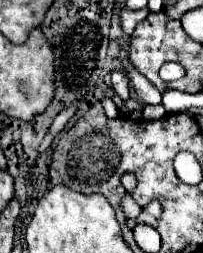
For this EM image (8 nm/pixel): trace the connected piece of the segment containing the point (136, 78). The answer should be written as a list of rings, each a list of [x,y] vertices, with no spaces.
[[[120,47],[120,53],[118,53],[118,59],[120,59],[120,63],[124,65],[124,69],[126,69],[126,73],[128,73],[128,79],[130,79],[130,83],[132,83],[132,87],[134,87],[138,99],[144,101],[144,103],[152,103],[152,105],[160,103],[160,95],[162,95],[162,93],[160,93],[156,87],[152,87],[152,83],[148,83],[148,79],[144,79],[144,75],[138,75],[138,73],[136,73],[136,69],[132,67],[132,63],[130,63],[130,59],[128,59],[128,53],[126,53],[122,47]]]

